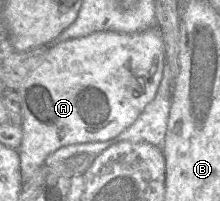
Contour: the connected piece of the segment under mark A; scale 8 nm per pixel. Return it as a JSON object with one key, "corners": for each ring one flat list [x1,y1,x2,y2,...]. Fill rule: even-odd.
{"corners":[[155,26,136,33,100,31,68,39,50,48,17,89,21,97,23,137,17,151,23,183,38,170,57,149,77,143,113,139,128,128,153,100,165,65,165,45]]}

